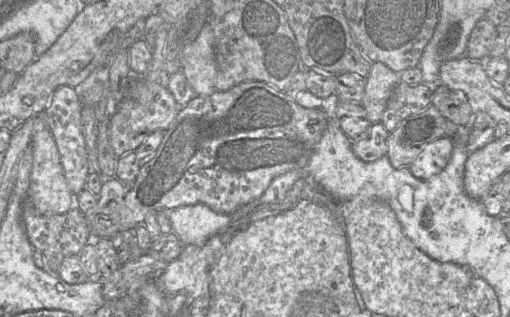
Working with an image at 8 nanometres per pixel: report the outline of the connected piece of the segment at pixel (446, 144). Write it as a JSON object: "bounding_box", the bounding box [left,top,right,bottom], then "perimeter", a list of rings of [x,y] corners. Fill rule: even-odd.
{"bounding_box":[409,137,454,180],"perimeter":[[[442,137],[429,143],[409,166],[410,172],[421,180],[439,174],[448,164],[453,146],[454,141],[450,137]]]}

